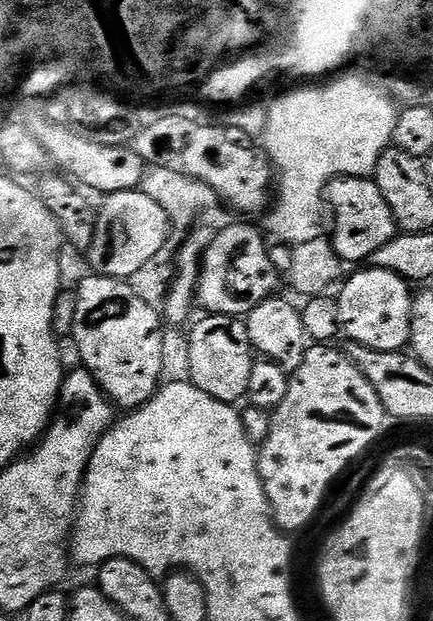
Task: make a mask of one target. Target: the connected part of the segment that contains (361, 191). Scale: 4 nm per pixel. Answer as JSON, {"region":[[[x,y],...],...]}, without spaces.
{"region":[[[336,177],[326,185],[323,197],[328,208],[329,205],[333,208],[331,242],[342,262],[368,262],[376,249],[398,236],[397,220],[393,217],[391,207],[387,207],[376,180],[369,177]]]}

